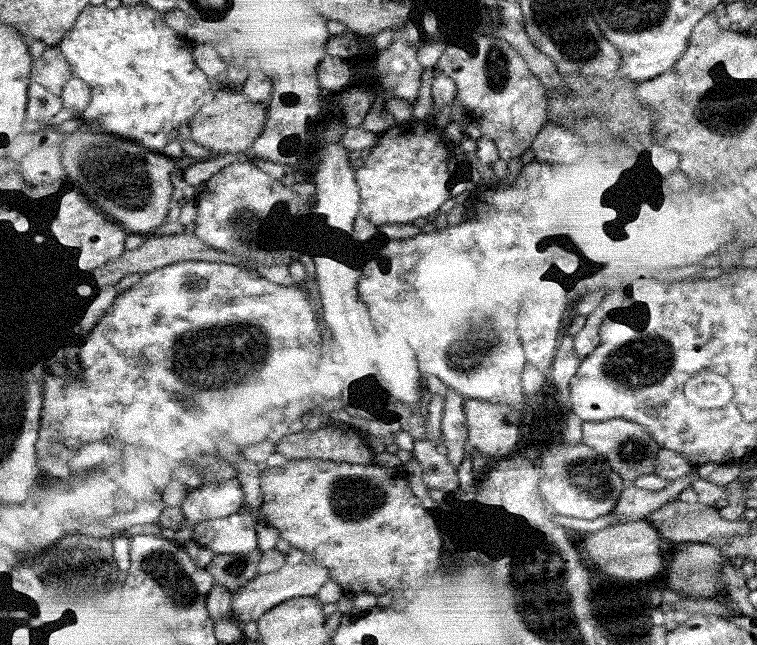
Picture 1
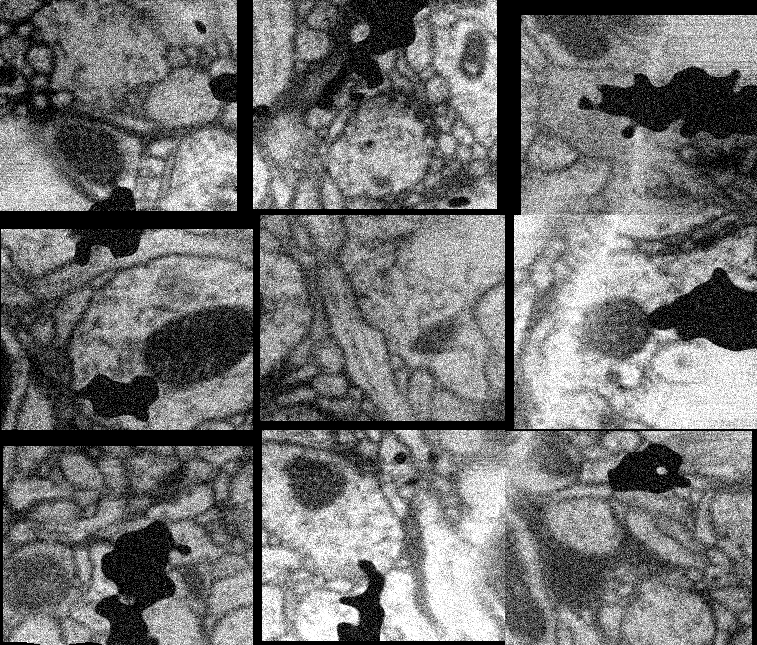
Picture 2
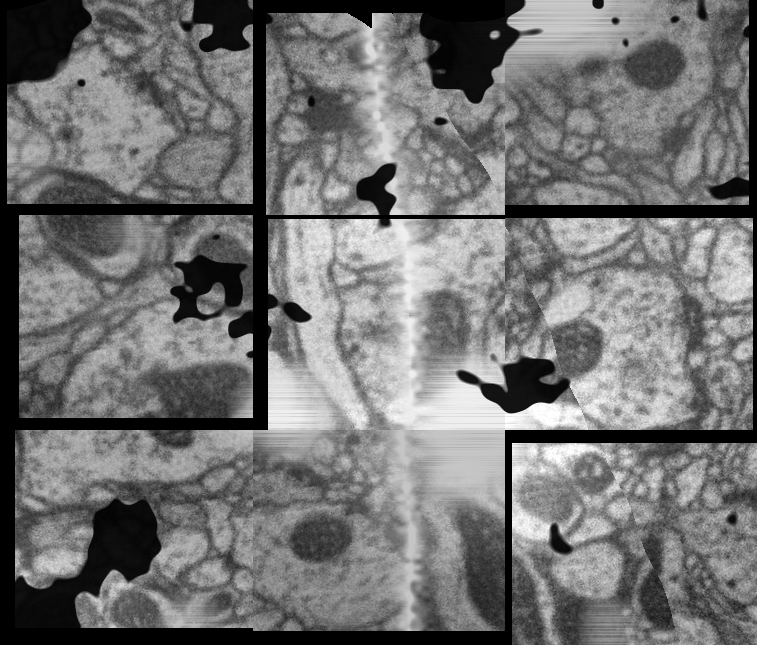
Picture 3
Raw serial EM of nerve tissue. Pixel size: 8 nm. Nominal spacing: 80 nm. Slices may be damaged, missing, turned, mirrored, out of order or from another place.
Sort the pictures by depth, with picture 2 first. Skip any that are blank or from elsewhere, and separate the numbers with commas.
2, 1, 3

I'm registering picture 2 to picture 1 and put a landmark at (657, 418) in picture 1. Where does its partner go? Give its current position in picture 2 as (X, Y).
(631, 389)

